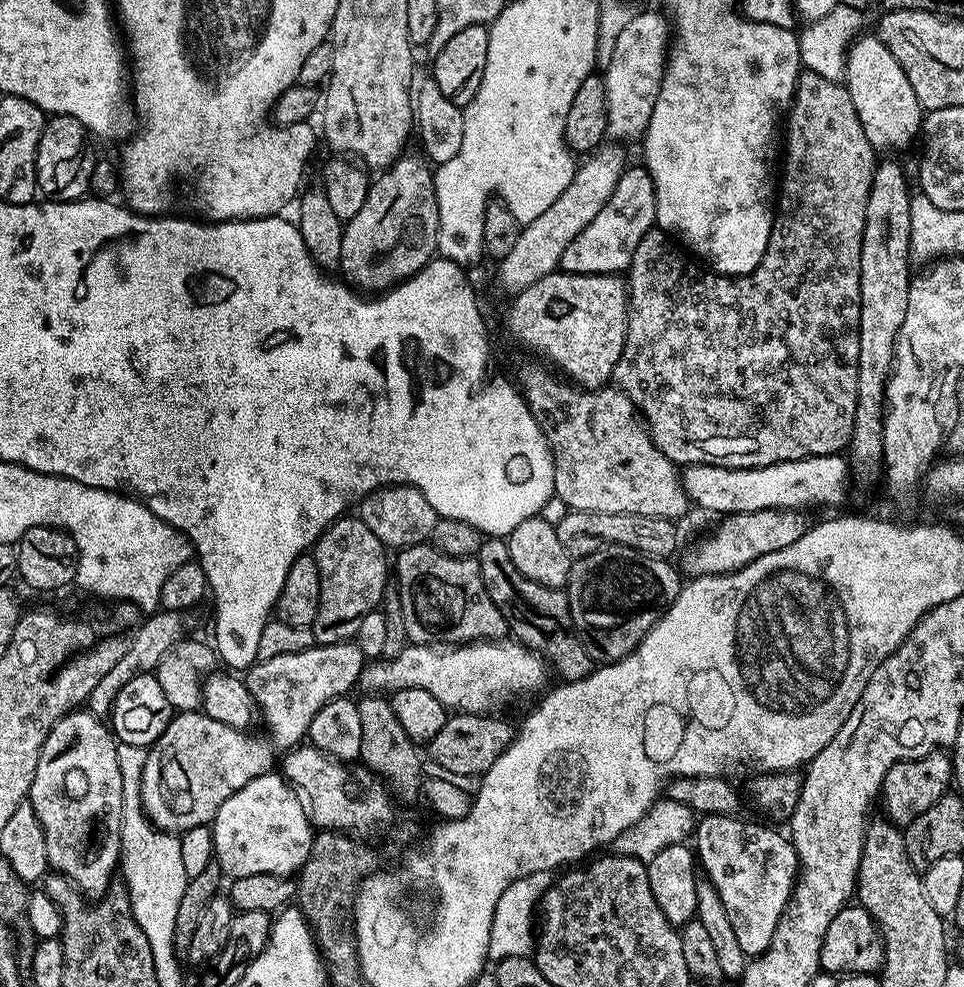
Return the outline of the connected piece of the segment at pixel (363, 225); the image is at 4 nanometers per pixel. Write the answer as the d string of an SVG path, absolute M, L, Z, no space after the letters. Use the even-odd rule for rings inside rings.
M409 154L401 155L400 159L394 161L392 167L381 171L380 176L371 181L368 193L366 194L366 202L362 202L362 210L358 210L358 214L354 214L354 218L350 218L344 226L342 234L342 254L340 255L339 271L342 273L343 279L349 285L355 286L360 290L368 290L364 288L380 288L376 290L387 290L395 285L401 284L404 280L408 280L414 274L418 274L425 266L431 262L437 255L438 249L438 198L436 197L436 178L433 169L430 167L429 161L423 155L408 156Z

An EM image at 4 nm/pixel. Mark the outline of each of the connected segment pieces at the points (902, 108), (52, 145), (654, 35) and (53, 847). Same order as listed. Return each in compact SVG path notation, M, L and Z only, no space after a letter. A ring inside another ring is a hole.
M875 34L864 35L857 35L846 48L843 83L850 94L850 102L854 102L858 122L862 122L862 130L869 142L872 143L873 148L877 150L908 148L915 140L917 143L918 137L921 135L926 115L925 109L921 108L918 98L914 94L914 86L910 86L910 78L906 78L902 66L898 66L898 58L894 58L894 54L890 54L890 50L880 41L879 36Z
M53 115L42 130L36 159L36 187L49 201L67 202L79 200L92 184L92 171L96 168L96 156L92 153L93 141L88 129L73 116Z
M637 11L633 14L618 34L614 50L607 53L608 69L603 69L602 75L608 136L613 141L624 142L627 136L639 137L650 122L650 114L654 114L654 102L660 97L670 51L670 20L660 12Z
M69 710L57 720L50 730L38 758L38 770L34 770L34 782L30 793L30 803L38 822L46 834L46 854L48 866L53 873L59 873L71 882L85 897L99 898L113 883L114 873L120 862L120 815L122 798L118 793L123 788L124 769L121 749L114 739L109 725L99 716L87 710ZM84 778L81 792L72 792ZM104 808L104 841L96 840L92 831L96 828L96 812Z

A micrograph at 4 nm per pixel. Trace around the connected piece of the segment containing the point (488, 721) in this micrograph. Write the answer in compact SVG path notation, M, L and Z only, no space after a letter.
M452 714L447 717L445 725L432 740L426 744L426 749L432 760L440 768L445 768L447 775L452 778L458 776L483 777L485 772L494 766L500 755L512 745L514 728L504 720L491 718L489 715L470 716L467 714Z

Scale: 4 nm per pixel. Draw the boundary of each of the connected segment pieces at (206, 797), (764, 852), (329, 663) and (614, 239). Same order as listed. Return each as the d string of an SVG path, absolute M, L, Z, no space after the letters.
M177 711L154 745L157 752L143 761L140 794L151 823L173 834L211 825L218 806L230 794L273 767L271 750L248 735L252 734L226 726L203 711Z
M704 816L695 825L694 843L698 851L698 862L702 872L718 890L718 898L722 898L722 906L726 906L726 914L730 918L730 926L734 926L734 935L738 938L738 946L748 958L762 956L772 945L776 928L788 909L794 889L798 884L800 859L796 857L796 847L787 835L779 836L766 828L747 824L736 816Z
M345 642L342 644L316 644L305 652L279 655L278 658L259 661L247 669L246 683L252 695L252 701L255 702L262 720L264 716L265 722L272 724L273 742L278 747L284 748L283 750L297 747L307 737L308 727L314 714L318 714L318 710L322 710L322 706L326 706L326 702L347 697L351 693L348 691L359 685L365 663L366 658L355 642Z
M643 166L629 167L618 182L614 194L606 202L606 206L602 206L602 210L598 210L594 222L590 222L586 226L586 230L582 230L582 234L578 234L578 238L574 238L574 242L570 242L570 246L566 246L566 254L562 254L560 259L560 268L565 272L586 274L587 276L611 276L623 273L632 263L634 250L638 250L638 244L642 242L642 238L647 232L653 231L655 224L656 190L652 175Z

